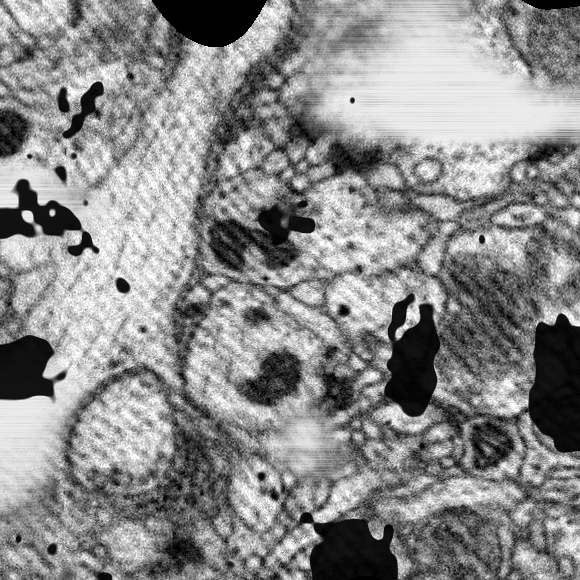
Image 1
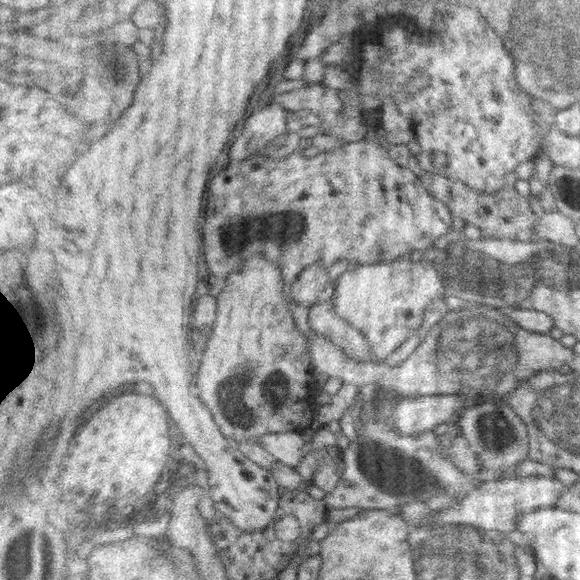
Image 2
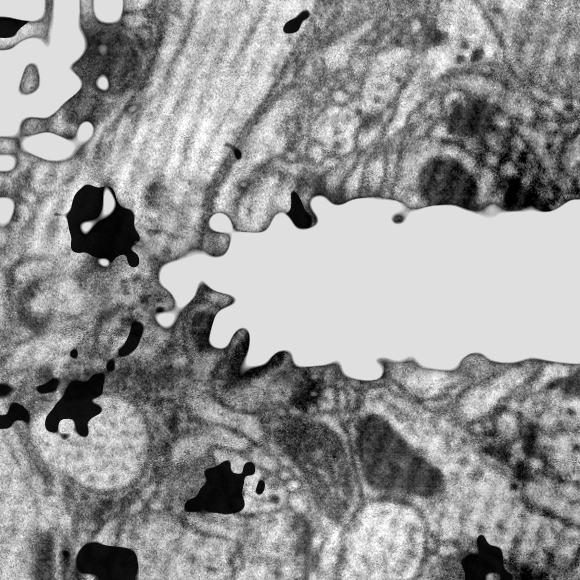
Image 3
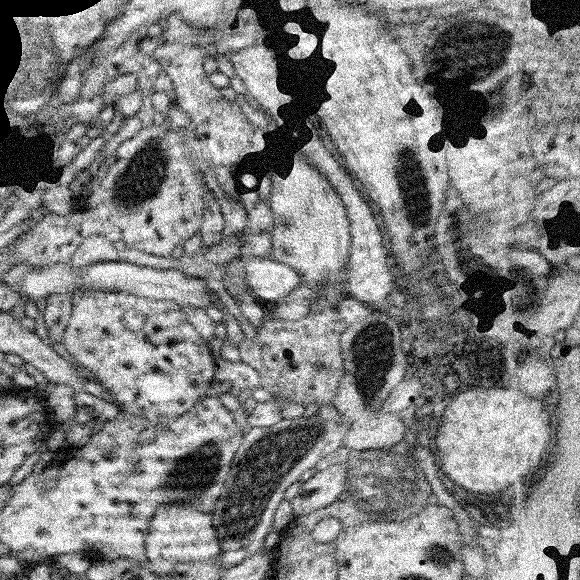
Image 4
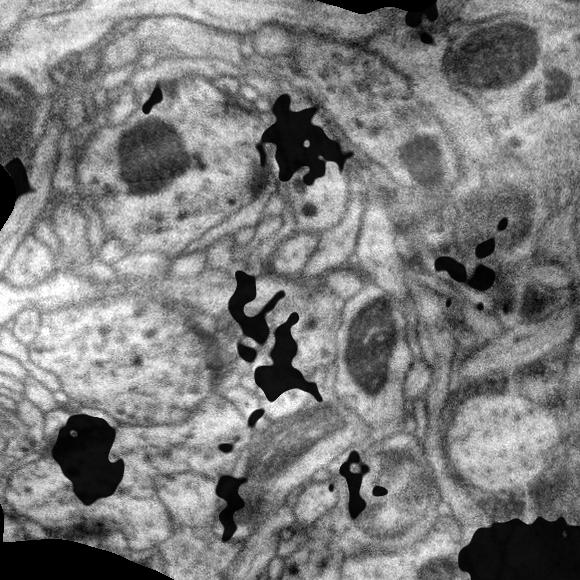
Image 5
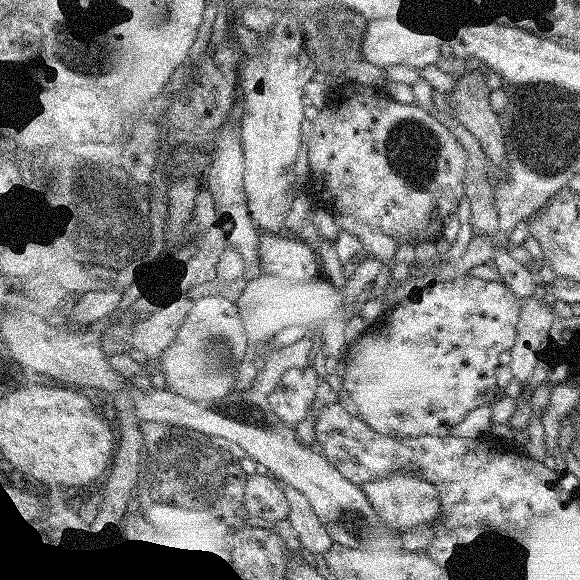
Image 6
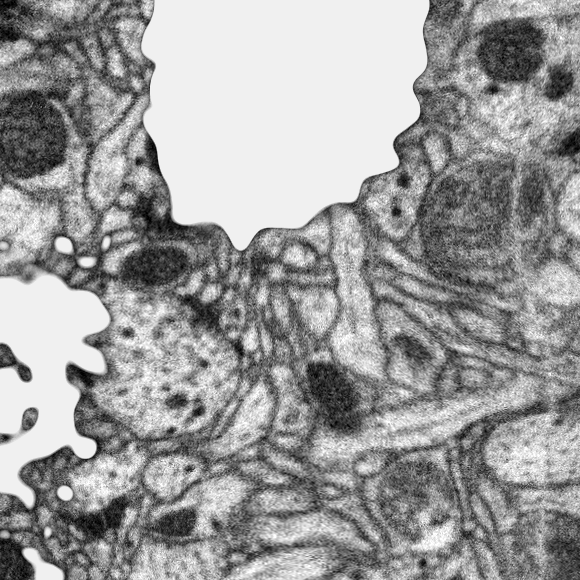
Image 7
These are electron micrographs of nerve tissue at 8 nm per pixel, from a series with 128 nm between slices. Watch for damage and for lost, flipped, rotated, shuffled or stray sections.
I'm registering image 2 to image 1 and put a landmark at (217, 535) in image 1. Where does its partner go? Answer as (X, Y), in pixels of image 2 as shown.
(210, 543)

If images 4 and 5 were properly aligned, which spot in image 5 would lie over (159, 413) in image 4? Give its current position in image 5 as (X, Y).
(150, 410)

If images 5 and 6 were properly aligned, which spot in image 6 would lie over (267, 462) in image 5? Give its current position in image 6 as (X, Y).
(308, 461)

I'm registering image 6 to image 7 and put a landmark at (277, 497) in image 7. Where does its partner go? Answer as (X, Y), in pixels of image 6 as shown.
(289, 482)

